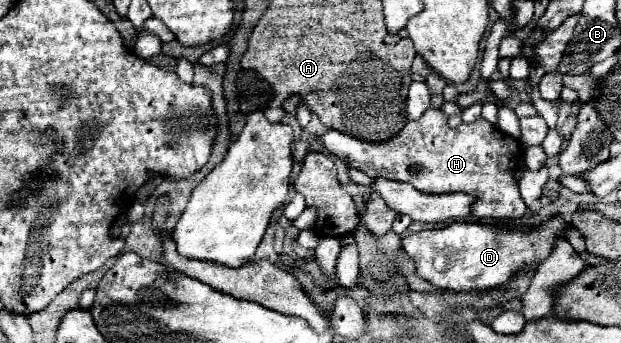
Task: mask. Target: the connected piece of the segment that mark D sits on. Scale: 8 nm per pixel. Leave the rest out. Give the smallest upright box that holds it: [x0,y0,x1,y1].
[402,218,570,292]

